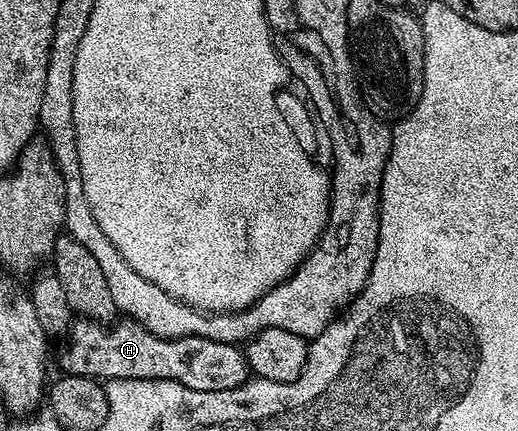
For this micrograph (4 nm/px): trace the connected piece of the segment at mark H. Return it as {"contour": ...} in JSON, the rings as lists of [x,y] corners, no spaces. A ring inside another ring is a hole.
{"contour":[[[127,317],[113,322],[107,329],[95,319],[77,318],[68,329],[66,342],[64,356],[60,359],[63,370],[70,375],[87,375],[100,381],[172,379],[195,391],[229,391],[250,378],[248,358],[235,343],[210,341],[206,337],[163,339]]]}

